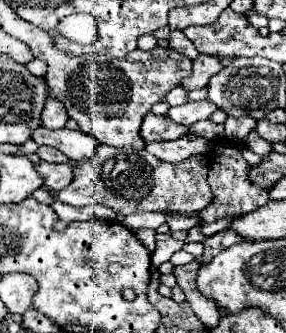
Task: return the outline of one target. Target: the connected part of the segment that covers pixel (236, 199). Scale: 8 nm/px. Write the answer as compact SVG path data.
M218 141L214 145L212 169L208 173L208 185L212 187L214 201L202 211L204 221L216 221L216 219L222 219L226 215L244 215L244 213L250 213L254 209L264 207L264 203L268 201L268 191L252 185L248 181L248 171L250 171L248 163L242 159L240 147L236 147L236 143Z

